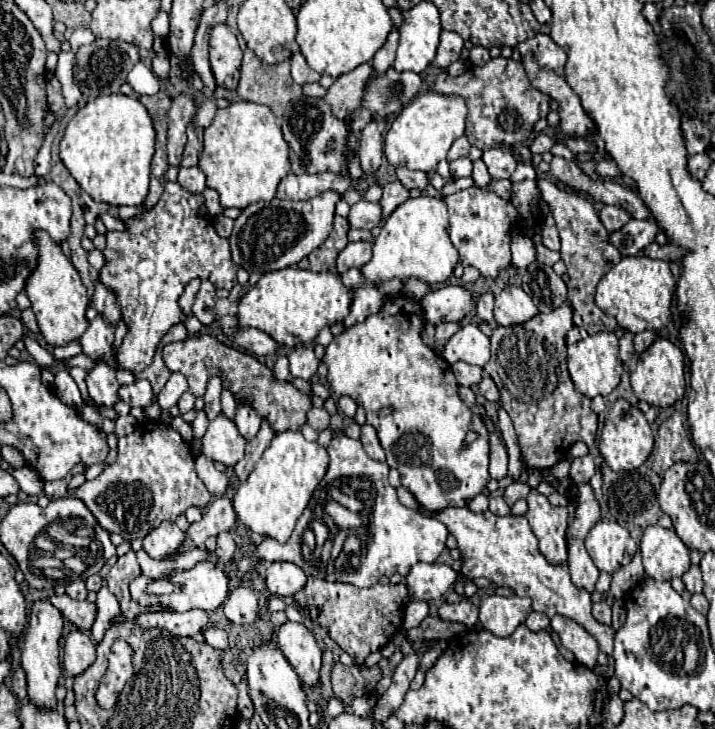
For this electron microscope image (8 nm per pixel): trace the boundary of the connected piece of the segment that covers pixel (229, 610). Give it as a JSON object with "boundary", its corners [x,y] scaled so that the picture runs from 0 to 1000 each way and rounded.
{"boundary":[[[329,807],[312,829],[315,845],[326,856],[351,856],[359,845],[359,818],[351,807]]]}

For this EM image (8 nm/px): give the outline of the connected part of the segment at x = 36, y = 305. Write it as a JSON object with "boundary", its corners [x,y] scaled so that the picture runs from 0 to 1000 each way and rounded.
{"boundary":[[[49,316],[46,324],[52,337],[52,365],[35,387],[35,403],[43,412],[43,425],[52,433],[52,444],[60,464],[74,475],[88,475],[110,464],[124,447],[119,436],[119,425],[124,420],[122,395],[116,392],[108,368],[88,346],[85,335],[80,335],[63,316]]]}

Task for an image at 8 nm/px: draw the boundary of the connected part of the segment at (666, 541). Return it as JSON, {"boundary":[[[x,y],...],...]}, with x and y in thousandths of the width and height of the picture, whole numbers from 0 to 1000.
{"boundary":[[[905,722],[894,746],[902,787],[913,796],[952,793],[966,771],[964,752],[952,743],[944,727],[930,727],[924,722]]]}

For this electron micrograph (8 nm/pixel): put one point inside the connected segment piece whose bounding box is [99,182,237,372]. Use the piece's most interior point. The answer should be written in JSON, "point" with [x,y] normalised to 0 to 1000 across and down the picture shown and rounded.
{"point":[207,365]}

